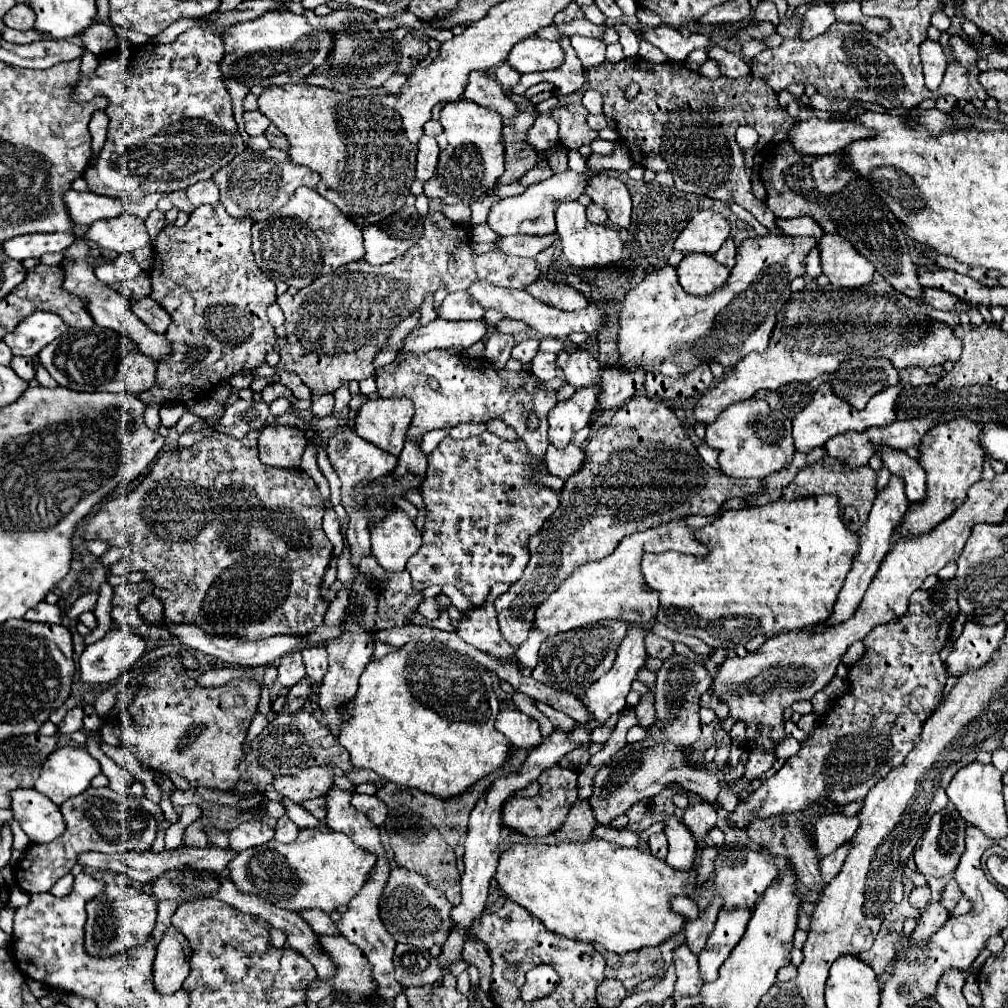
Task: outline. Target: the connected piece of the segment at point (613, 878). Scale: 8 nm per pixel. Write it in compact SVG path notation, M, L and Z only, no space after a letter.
M588 839L584 843L558 843L558 845L544 845L544 843L536 843L536 845L524 845L524 843L514 843L508 851L504 851L498 859L498 869L496 869L496 875L494 875L498 887L504 891L506 899L522 905L524 909L528 909L534 917L538 917L542 921L542 925L556 933L556 935L562 935L562 937L568 937L568 939L574 939L574 941L586 941L586 943L598 943L600 947L604 947L606 951L612 951L612 953L628 953L628 951L636 951L636 949L642 949L642 947L656 947L660 945L664 939L668 939L670 935L674 933L680 933L684 929L684 919L676 913L670 911L668 907L668 899L672 895L688 895L692 897L700 887L696 887L696 871L692 869L690 873L678 873L674 869L670 869L662 859L658 857L652 857L648 851L644 849L624 849L624 847L618 847L614 843L608 843L608 841L602 841L602 839Z

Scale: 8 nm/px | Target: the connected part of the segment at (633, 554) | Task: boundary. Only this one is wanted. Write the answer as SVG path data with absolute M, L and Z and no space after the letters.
M672 521L670 525L658 525L642 533L632 533L630 537L624 537L608 557L578 567L566 581L562 581L560 587L542 605L538 605L534 629L542 631L546 637L554 637L574 627L584 627L604 619L622 619L638 625L650 623L658 611L658 593L644 589L640 559L644 553L662 553L670 549L694 555L706 553L706 547L694 535L694 529L686 527L682 521Z

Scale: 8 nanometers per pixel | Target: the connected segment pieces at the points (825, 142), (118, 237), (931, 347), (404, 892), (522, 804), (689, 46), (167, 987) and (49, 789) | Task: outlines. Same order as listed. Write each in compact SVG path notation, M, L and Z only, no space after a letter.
M808 119L798 121L788 131L788 141L792 147L802 155L826 155L826 153L838 153L846 145L874 137L870 129L862 129L862 125L856 125L852 121L828 121L828 119Z
M130 213L106 221L96 221L86 231L86 237L102 249L116 253L132 253L134 249L146 247L150 243L144 219Z
M934 319L928 339L920 345L898 349L894 357L890 357L896 369L904 367L920 367L928 369L930 365L940 365L944 361L956 361L960 353L960 341L954 339L952 329L946 323Z
M394 867L380 899L380 919L398 943L408 943L418 949L430 949L432 945L444 945L446 933L450 933L450 909L444 893L430 887L426 879L404 867Z
M554 767L554 769L548 769L546 773L542 773L538 797L532 797L532 799L510 797L502 809L502 819L504 819L506 827L522 831L528 837L544 837L548 833L558 831L564 825L566 815L570 813L576 799L578 799L578 773L572 769Z
M656 27L656 29L642 29L644 33L644 39L650 41L652 45L656 45L658 49L662 49L664 55L668 55L670 61L684 61L686 55L694 49L706 49L710 51L714 47L712 39L708 35L702 35L702 33L694 33L694 35L688 35L684 39L684 35L678 31L678 29L672 29L672 27Z
M166 929L162 941L156 947L156 961L154 961L154 989L160 995L174 995L182 981L188 977L188 963L190 947L186 939L174 929Z
M60 747L44 761L40 777L36 781L36 789L50 797L56 805L60 805L62 801L66 801L66 797L74 797L86 791L90 787L90 781L98 773L102 773L100 763L94 757L90 757L86 747Z

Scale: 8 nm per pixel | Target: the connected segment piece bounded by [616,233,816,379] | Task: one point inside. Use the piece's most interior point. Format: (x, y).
(660, 328)

